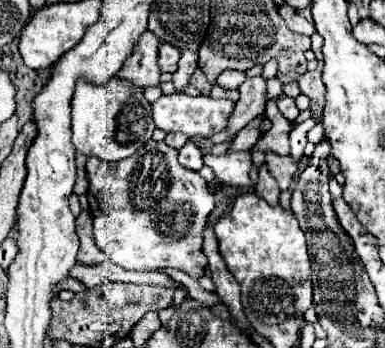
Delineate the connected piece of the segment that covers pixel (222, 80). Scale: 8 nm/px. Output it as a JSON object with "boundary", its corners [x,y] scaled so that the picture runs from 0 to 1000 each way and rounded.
{"boundary":[[[579,204],[564,221],[564,244],[579,256],[616,256],[636,233],[636,216],[626,204]]]}

